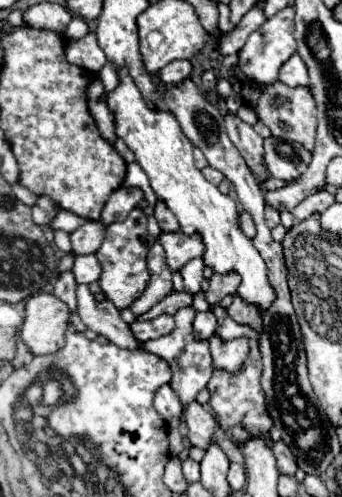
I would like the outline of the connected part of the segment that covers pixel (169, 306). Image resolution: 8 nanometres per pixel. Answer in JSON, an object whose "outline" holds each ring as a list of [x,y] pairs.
{"outline":[[[172,291],[172,293],[166,295],[162,301],[158,301],[150,311],[138,315],[138,321],[150,321],[150,319],[154,319],[154,317],[158,317],[158,315],[162,315],[162,313],[174,315],[178,309],[190,307],[190,305],[192,305],[192,295],[188,295],[188,293],[184,293],[184,291],[182,291],[182,293]]]}

